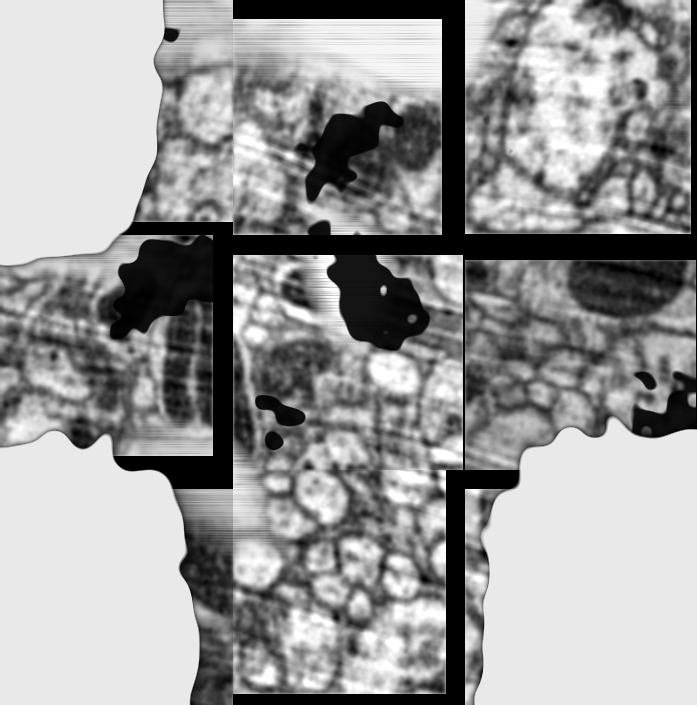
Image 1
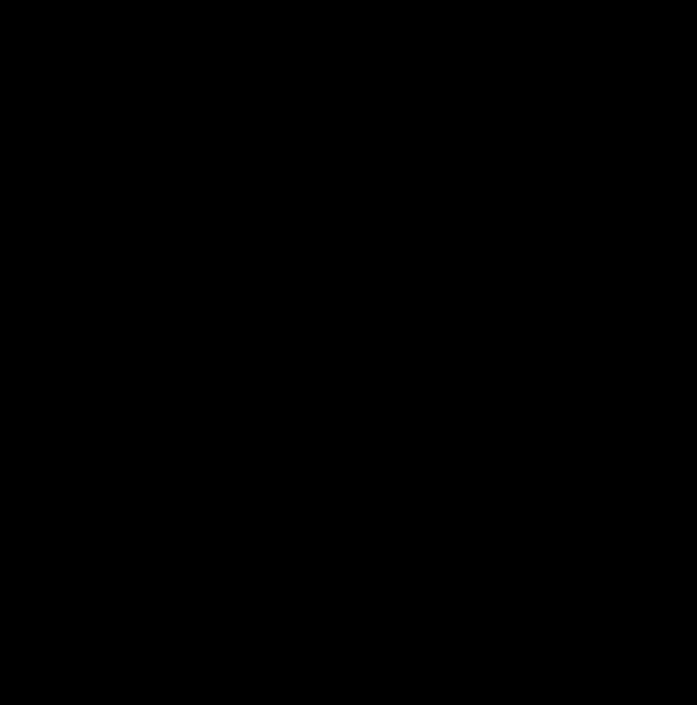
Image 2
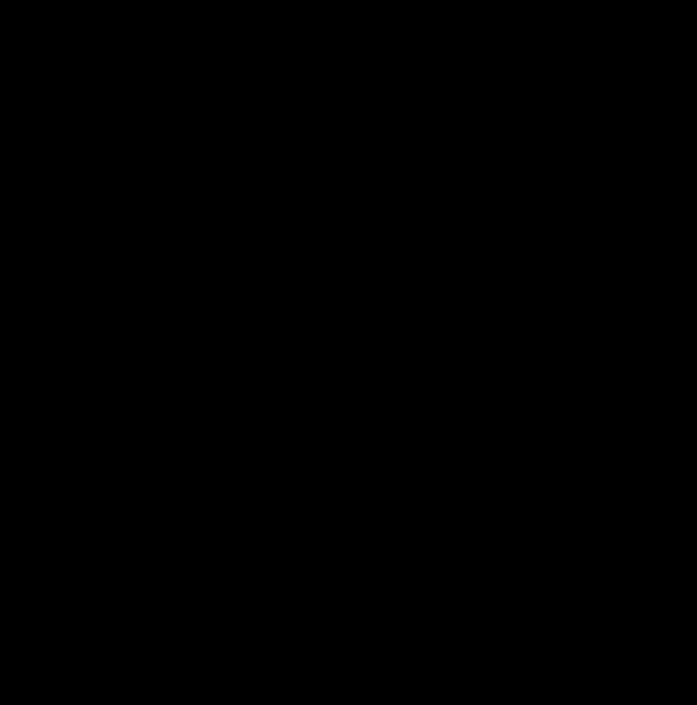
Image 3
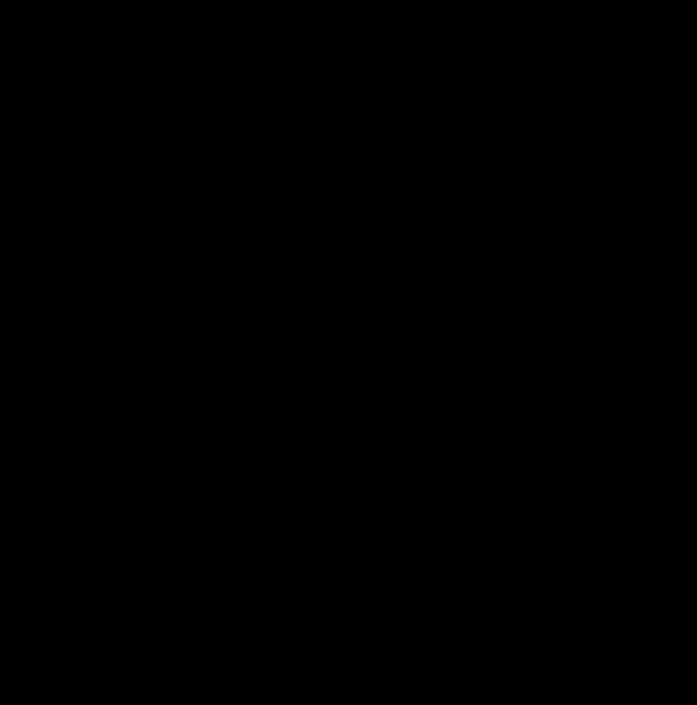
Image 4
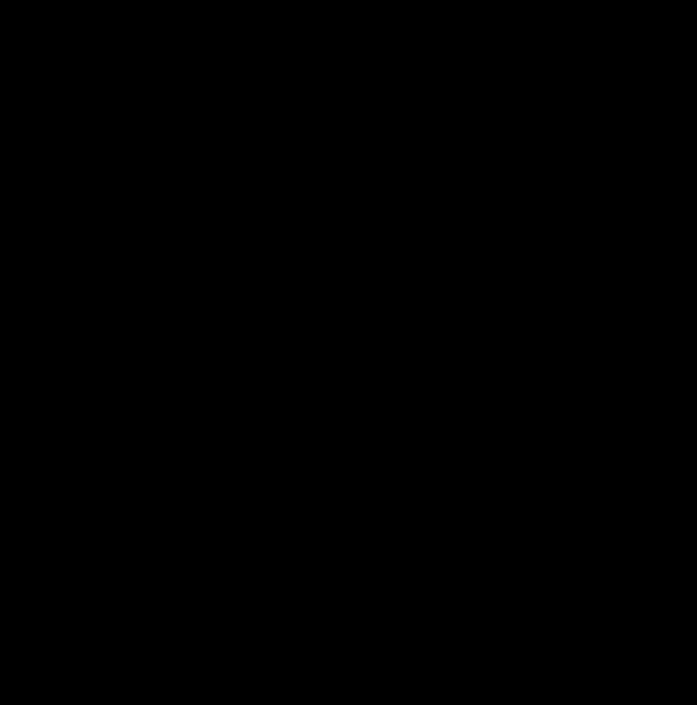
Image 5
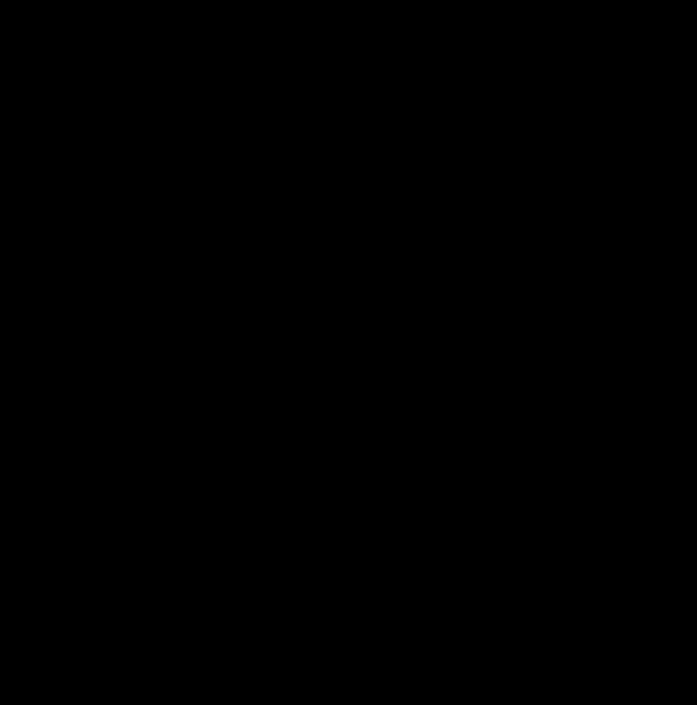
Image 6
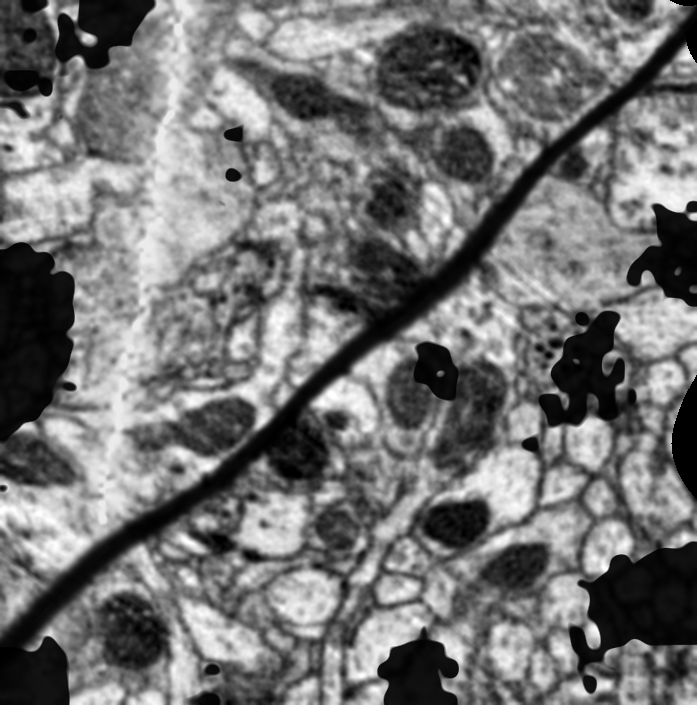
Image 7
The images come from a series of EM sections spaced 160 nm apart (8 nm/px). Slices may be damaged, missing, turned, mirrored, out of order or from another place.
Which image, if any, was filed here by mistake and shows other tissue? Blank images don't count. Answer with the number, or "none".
none

